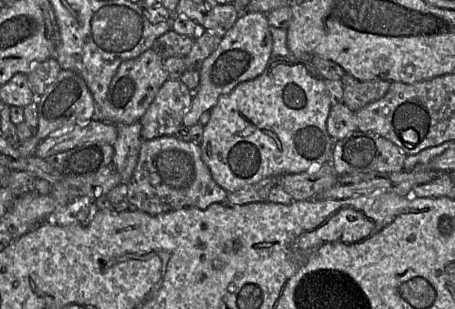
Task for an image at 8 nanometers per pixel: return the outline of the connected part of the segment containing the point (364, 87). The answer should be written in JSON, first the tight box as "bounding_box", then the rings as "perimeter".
{"bounding_box":[341,73,390,112],"perimeter":[[[348,73],[341,78],[344,89],[343,103],[354,112],[381,99],[389,90],[390,81],[361,81]]]}

